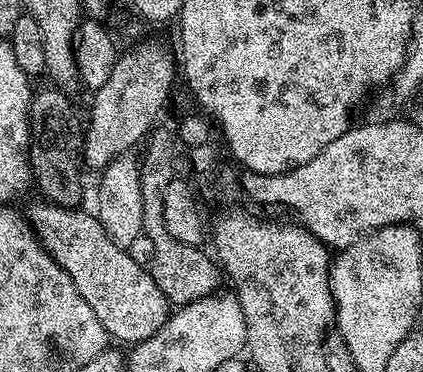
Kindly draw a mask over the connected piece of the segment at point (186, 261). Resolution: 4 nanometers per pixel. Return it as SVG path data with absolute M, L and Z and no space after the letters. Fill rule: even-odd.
M155 128L150 131L148 141L145 143L146 151L141 151L142 176L140 186L142 199L144 200L144 224L142 233L145 241L150 241L150 262L148 269L156 280L160 292L175 307L186 306L201 298L208 298L219 289L218 274L220 278L220 266L213 257L205 254L205 249L188 244L180 244L180 240L172 240L168 236L168 228L164 224L164 212L162 211L162 190L168 188L170 181L176 176L174 165L178 162L178 146L176 134L170 130Z

